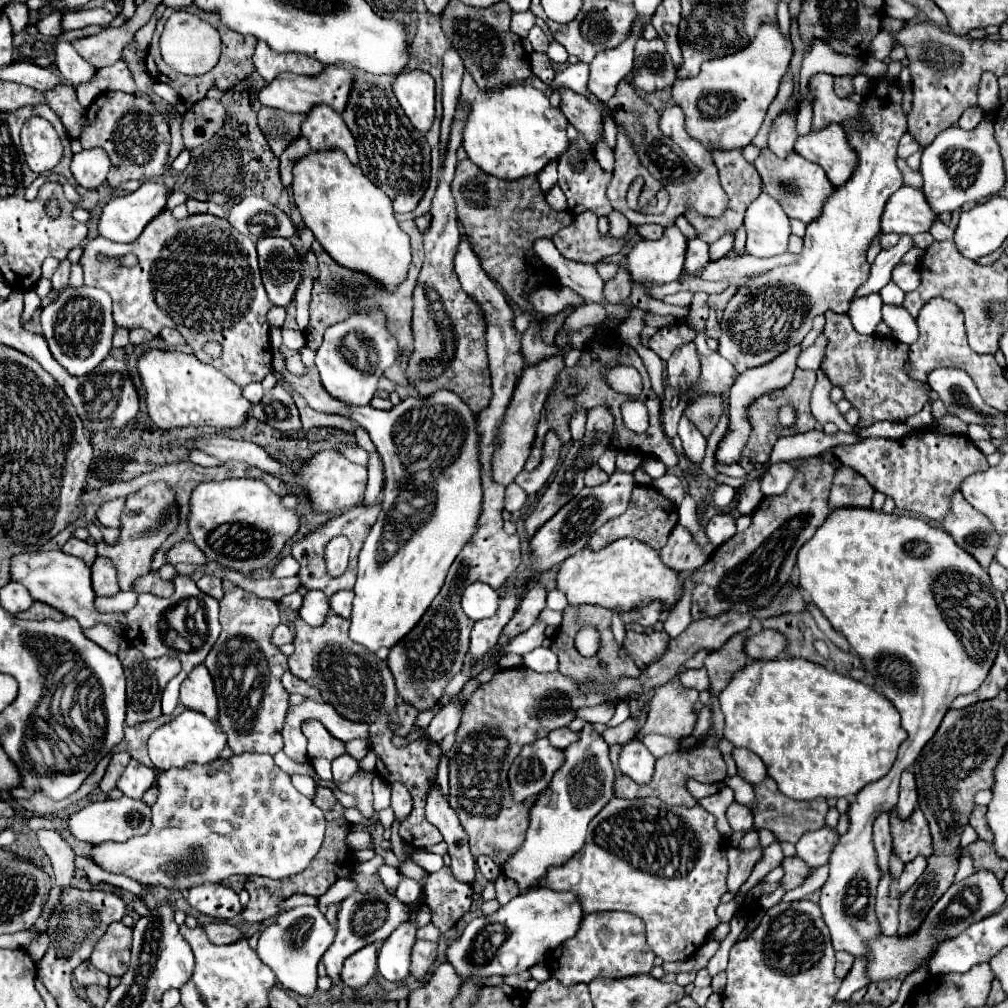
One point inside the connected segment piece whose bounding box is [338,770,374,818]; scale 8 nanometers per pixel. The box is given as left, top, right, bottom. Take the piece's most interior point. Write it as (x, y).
(359, 786)

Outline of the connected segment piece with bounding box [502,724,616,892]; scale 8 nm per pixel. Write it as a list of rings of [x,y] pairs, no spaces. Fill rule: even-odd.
[[[590,724],[584,726],[582,738],[568,746],[564,754],[564,766],[554,774],[550,786],[532,806],[530,826],[526,830],[524,842],[520,844],[516,854],[512,854],[502,866],[506,878],[514,880],[520,892],[536,888],[544,880],[548,868],[562,866],[576,852],[580,852],[586,840],[586,828],[590,820],[608,804],[610,798],[614,798],[616,774],[608,758],[608,744],[600,734],[592,732]]]

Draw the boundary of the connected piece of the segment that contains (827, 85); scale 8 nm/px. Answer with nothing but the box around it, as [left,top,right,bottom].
[810,74,862,130]

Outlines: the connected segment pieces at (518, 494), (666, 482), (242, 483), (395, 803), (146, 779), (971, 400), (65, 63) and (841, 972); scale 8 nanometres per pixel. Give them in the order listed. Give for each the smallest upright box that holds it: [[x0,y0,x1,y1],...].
[[506,484,528,512],[654,474,684,504],[190,478,300,576],[392,782,412,820],[116,758,154,798],[928,368,1006,438],[52,40,96,86],[836,952,854,978]]

